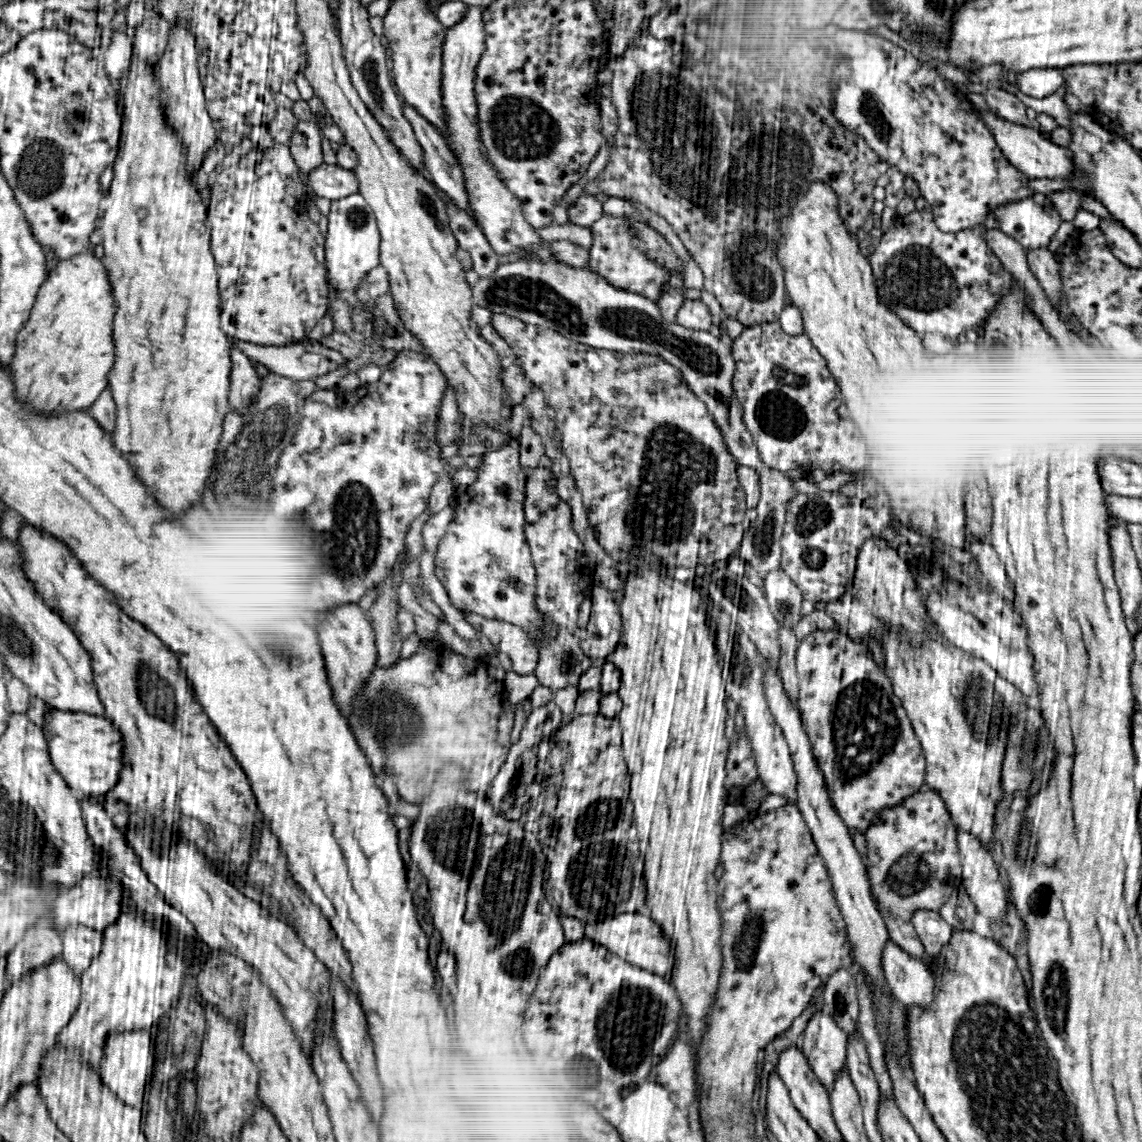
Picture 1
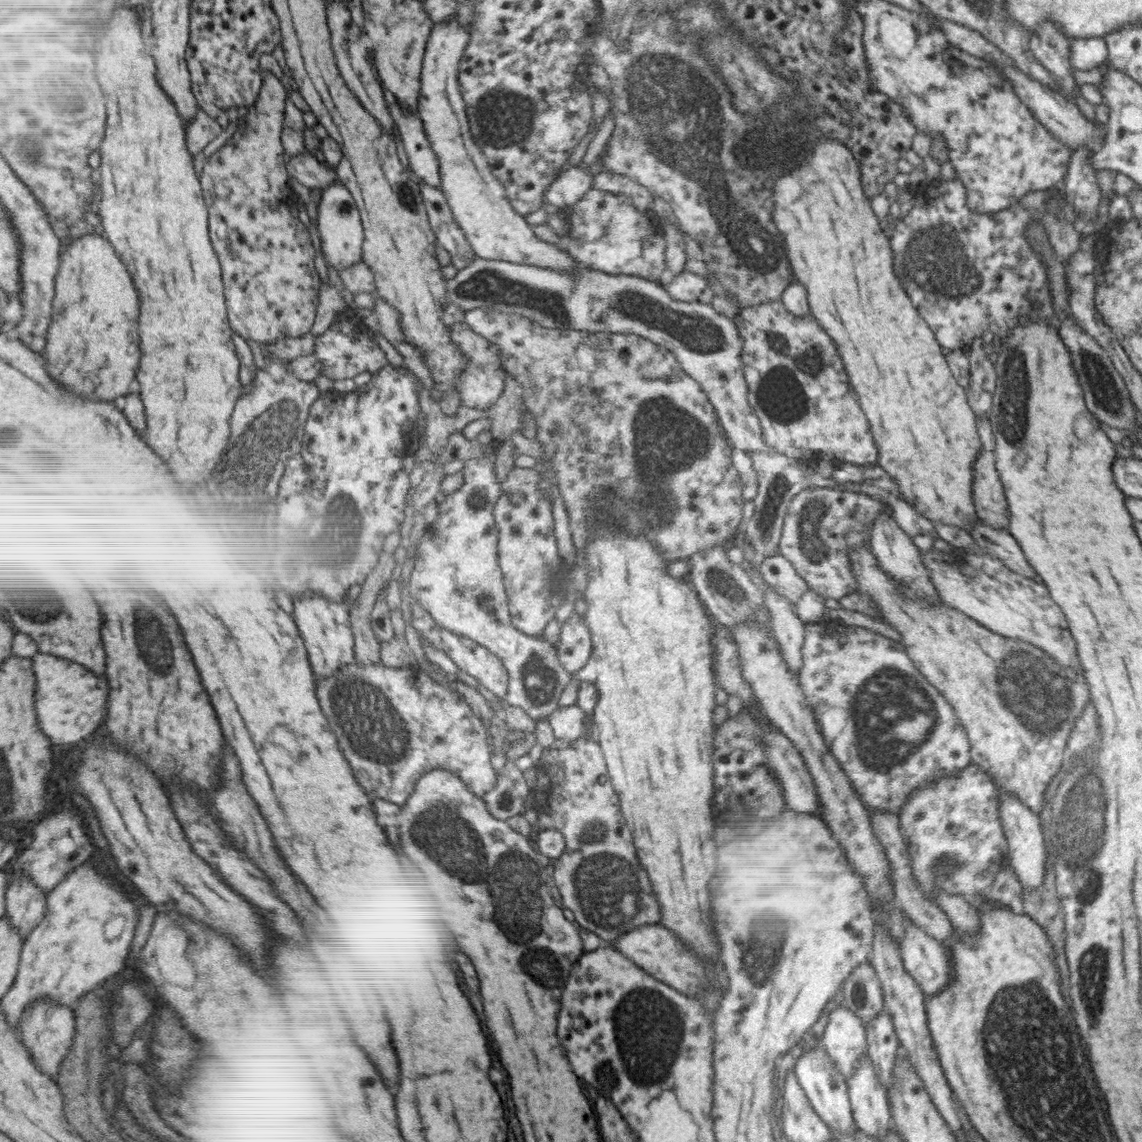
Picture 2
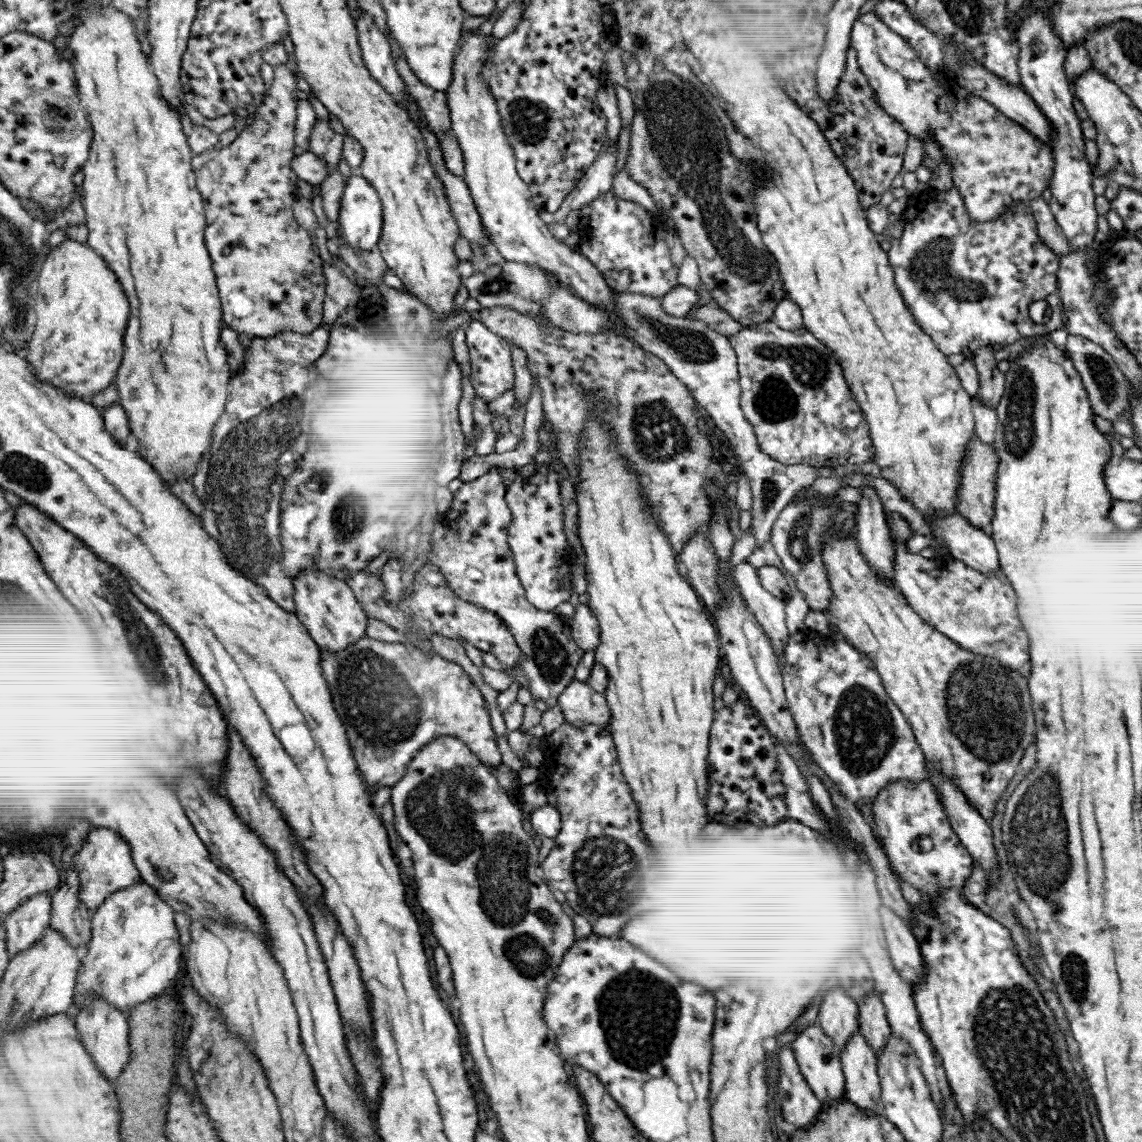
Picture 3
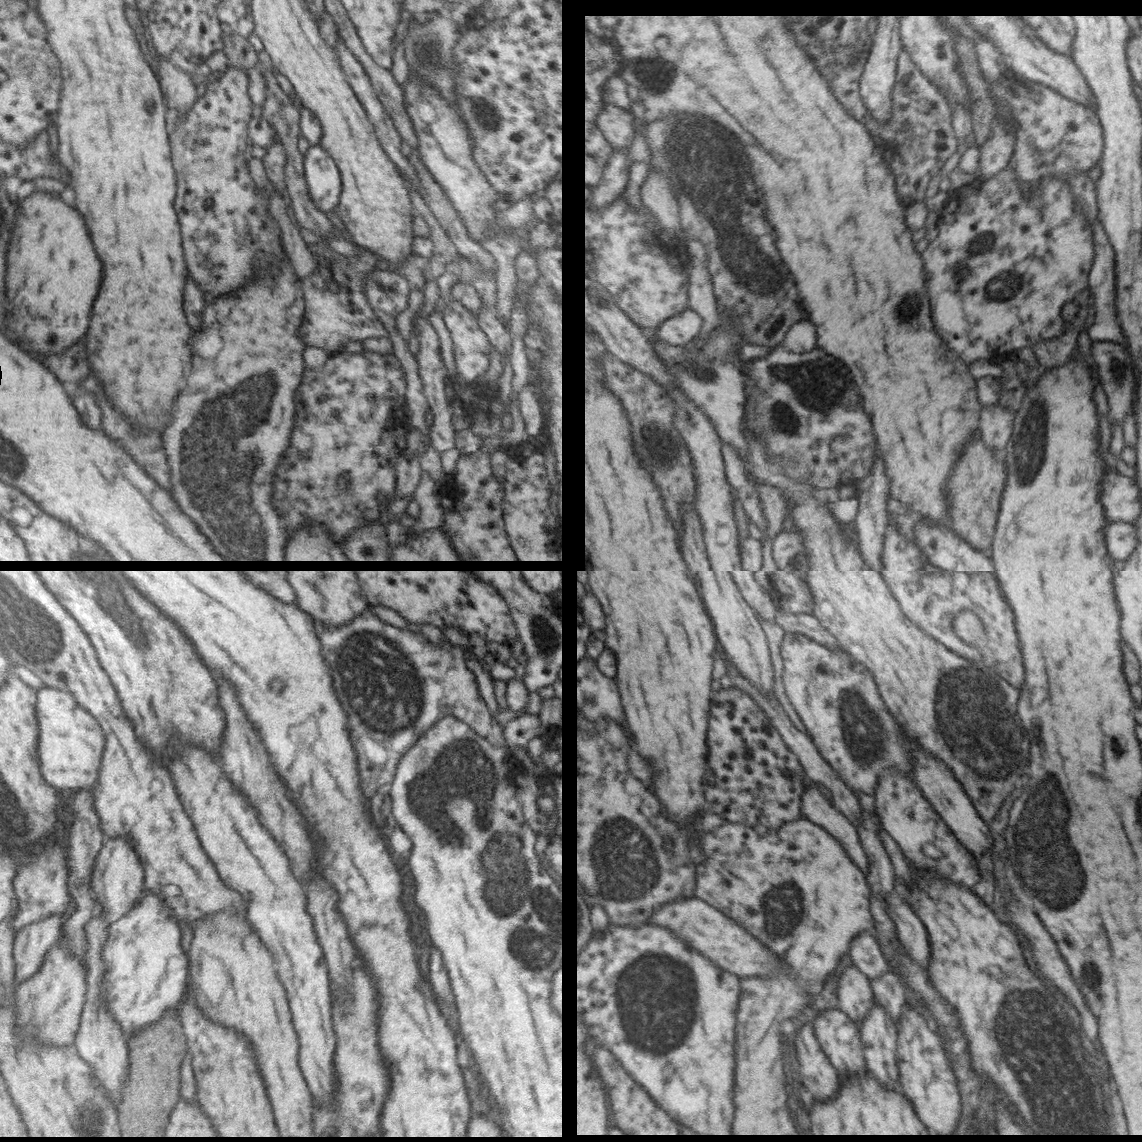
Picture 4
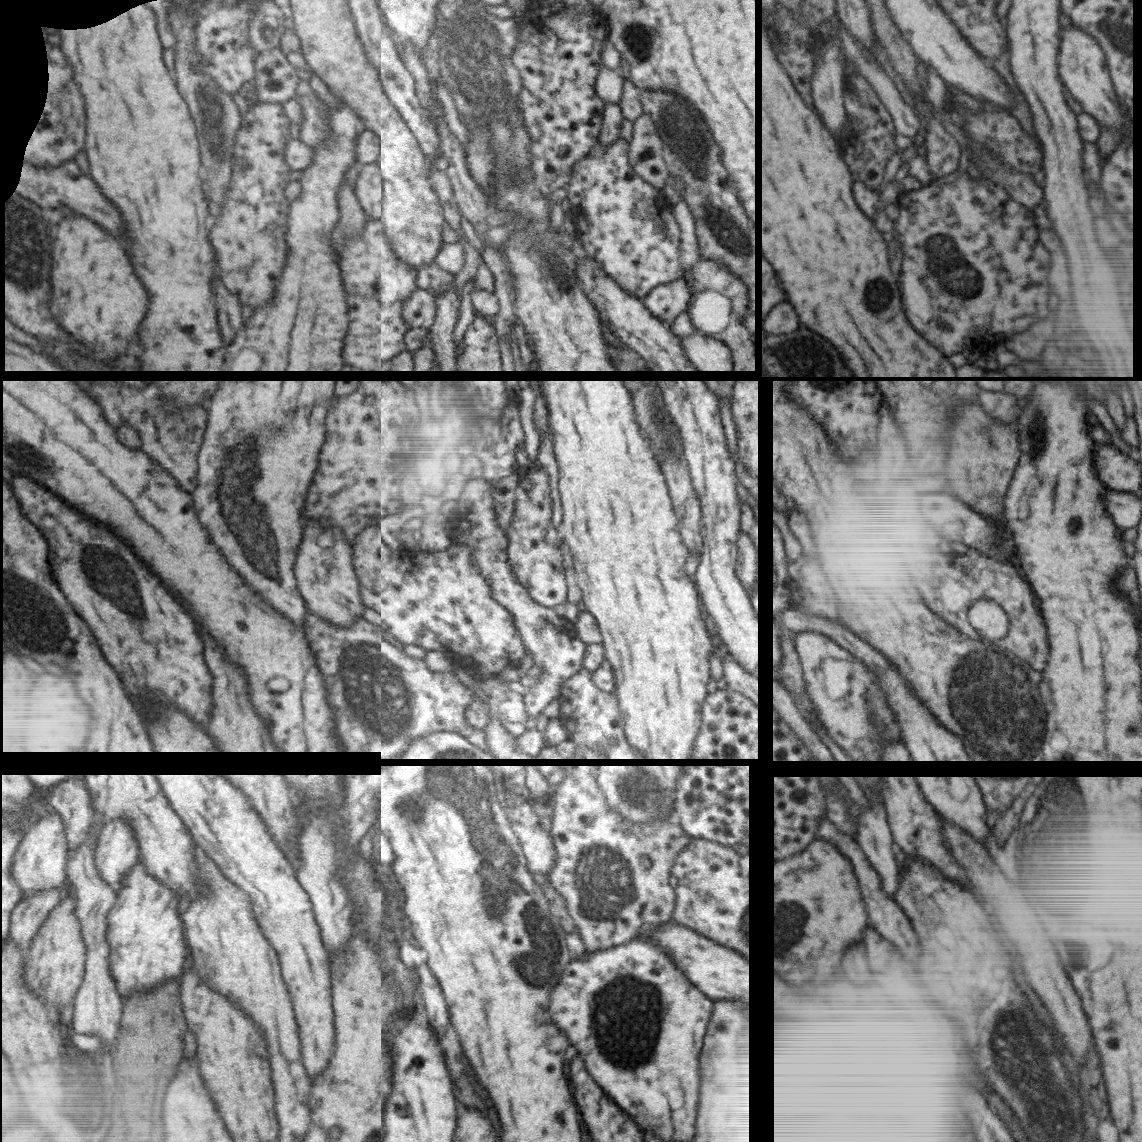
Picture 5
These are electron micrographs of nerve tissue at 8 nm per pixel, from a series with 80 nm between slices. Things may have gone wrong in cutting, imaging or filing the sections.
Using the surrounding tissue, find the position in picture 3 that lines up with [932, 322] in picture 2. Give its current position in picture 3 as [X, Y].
[932, 329]

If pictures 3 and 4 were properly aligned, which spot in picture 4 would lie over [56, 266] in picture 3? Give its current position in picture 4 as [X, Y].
[26, 225]

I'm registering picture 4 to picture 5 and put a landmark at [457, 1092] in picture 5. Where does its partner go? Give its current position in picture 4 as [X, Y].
[466, 1086]

